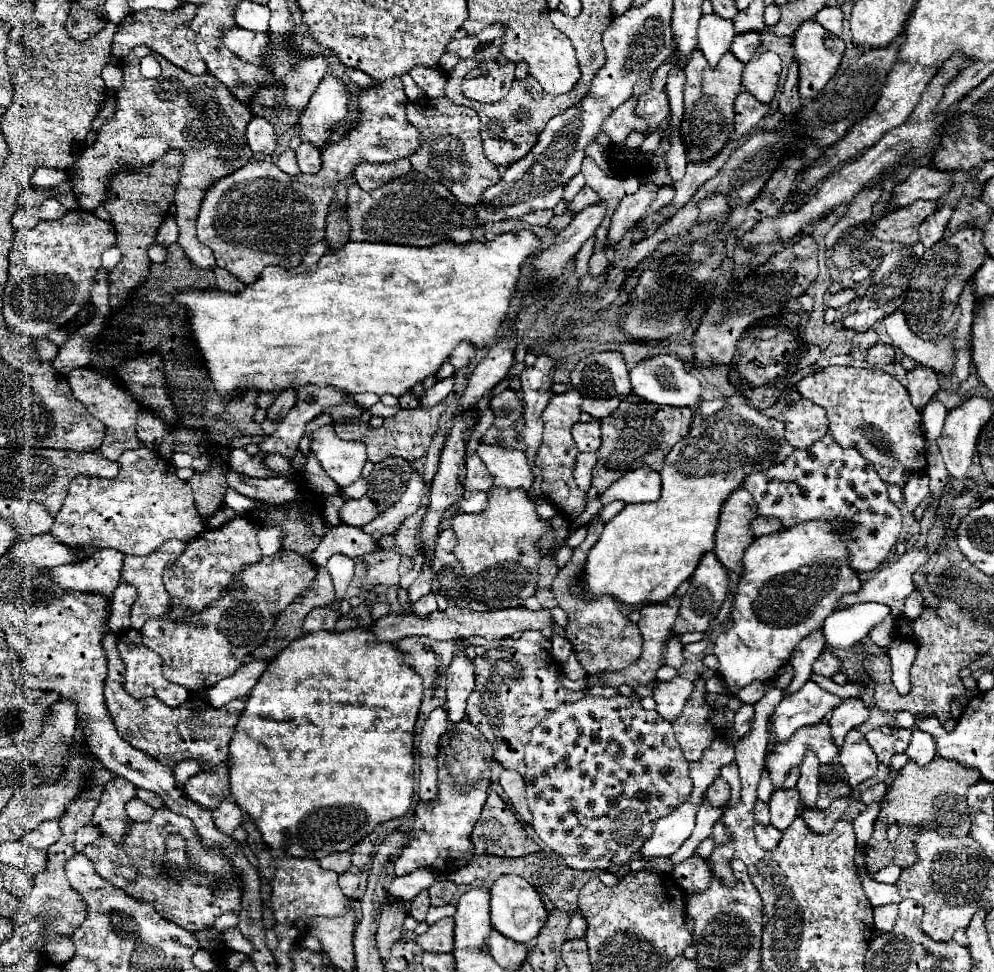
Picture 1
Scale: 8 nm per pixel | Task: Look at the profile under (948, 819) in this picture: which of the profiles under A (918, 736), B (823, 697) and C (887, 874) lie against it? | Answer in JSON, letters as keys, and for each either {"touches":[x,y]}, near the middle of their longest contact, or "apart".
{"A":{"touches":[922,765]},"B":"apart","C":{"touches":[887,866]}}

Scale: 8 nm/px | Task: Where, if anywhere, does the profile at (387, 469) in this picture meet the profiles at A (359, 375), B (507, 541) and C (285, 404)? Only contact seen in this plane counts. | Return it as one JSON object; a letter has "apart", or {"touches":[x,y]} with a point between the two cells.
{"A":"apart","B":"apart","C":"apart"}

